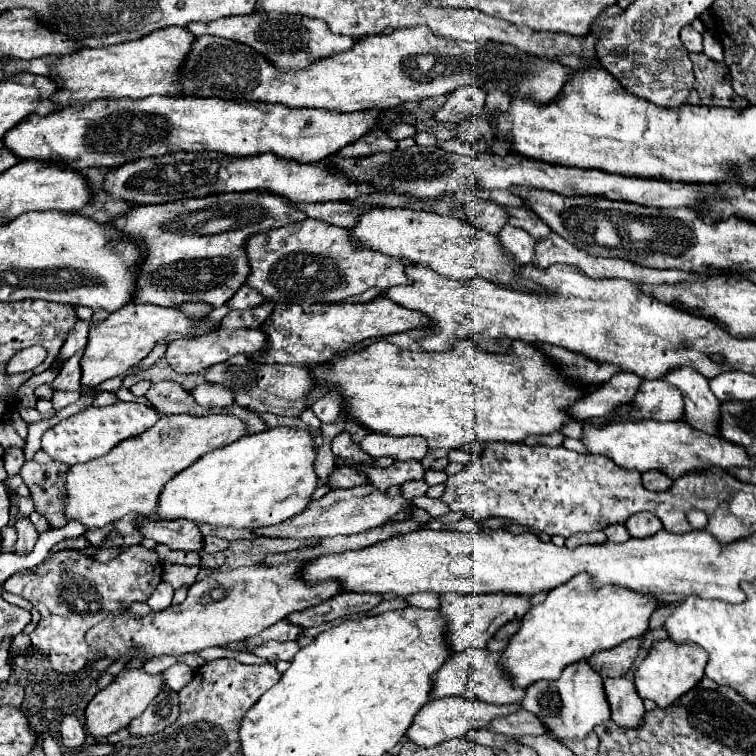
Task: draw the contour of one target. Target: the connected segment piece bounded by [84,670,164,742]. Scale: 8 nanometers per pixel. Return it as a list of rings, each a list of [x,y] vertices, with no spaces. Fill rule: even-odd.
[[[124,670],[120,672],[104,690],[100,690],[86,706],[86,734],[90,734],[96,742],[104,742],[110,734],[122,730],[132,722],[132,718],[140,716],[144,708],[156,698],[156,694],[162,690],[164,680],[162,676],[150,676],[142,670]]]

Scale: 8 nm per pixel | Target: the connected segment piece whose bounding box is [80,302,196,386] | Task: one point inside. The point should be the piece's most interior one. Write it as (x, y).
(125, 337)

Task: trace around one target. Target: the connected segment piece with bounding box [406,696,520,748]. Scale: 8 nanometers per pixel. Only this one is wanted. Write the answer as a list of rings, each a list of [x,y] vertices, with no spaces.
[[[438,698],[438,700],[432,700],[428,702],[420,712],[418,716],[414,718],[412,726],[408,728],[406,736],[408,740],[412,740],[414,744],[418,746],[436,746],[444,740],[452,740],[452,738],[460,738],[464,736],[468,730],[474,730],[474,728],[484,728],[488,726],[488,722],[496,716],[504,716],[504,714],[510,714],[510,712],[516,712],[520,706],[518,704],[510,704],[510,706],[494,706],[494,704],[486,704],[486,702],[480,702],[480,700],[474,700],[474,698]]]

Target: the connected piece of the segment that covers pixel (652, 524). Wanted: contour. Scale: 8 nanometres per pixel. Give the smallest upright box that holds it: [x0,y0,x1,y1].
[626,512,662,538]

